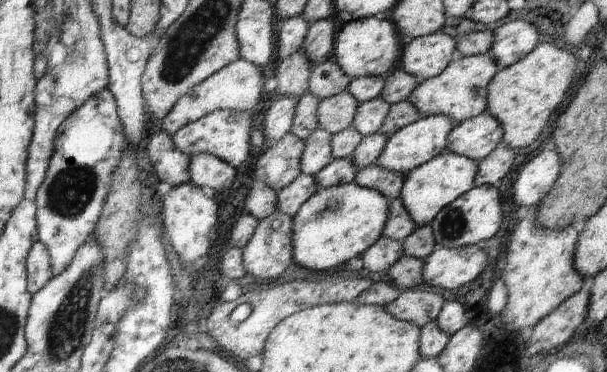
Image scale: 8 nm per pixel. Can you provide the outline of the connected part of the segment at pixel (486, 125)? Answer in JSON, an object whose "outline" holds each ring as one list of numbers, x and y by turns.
{"outline":[[485,111,471,119,455,123,449,132,444,151,480,162,499,145,501,140,501,124]]}

